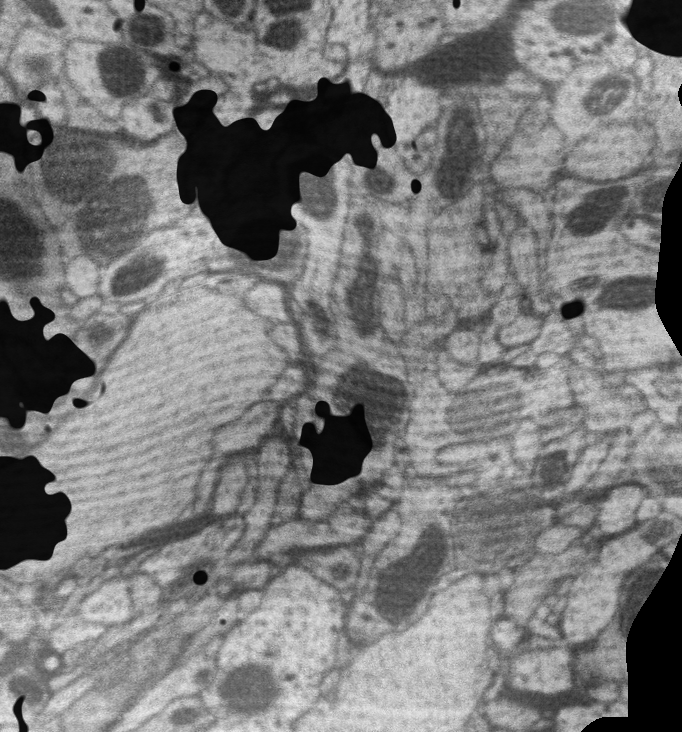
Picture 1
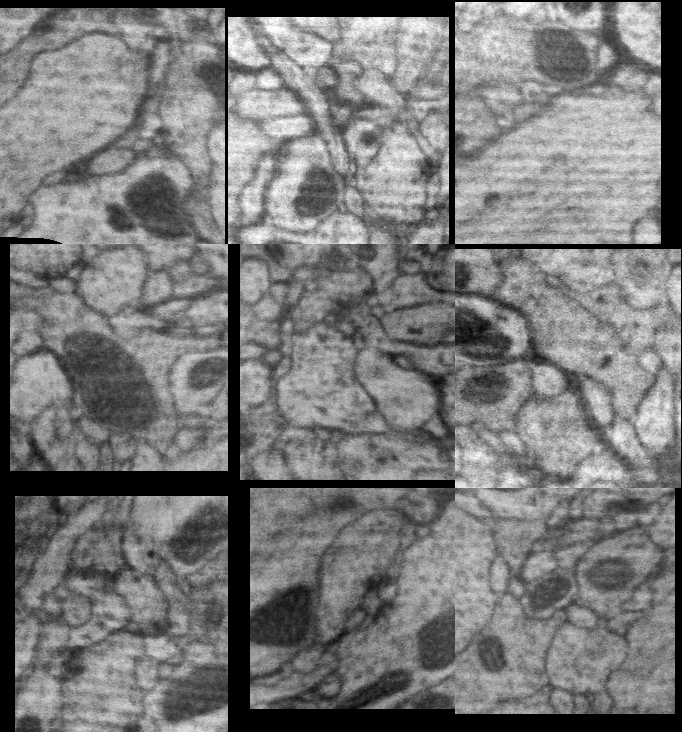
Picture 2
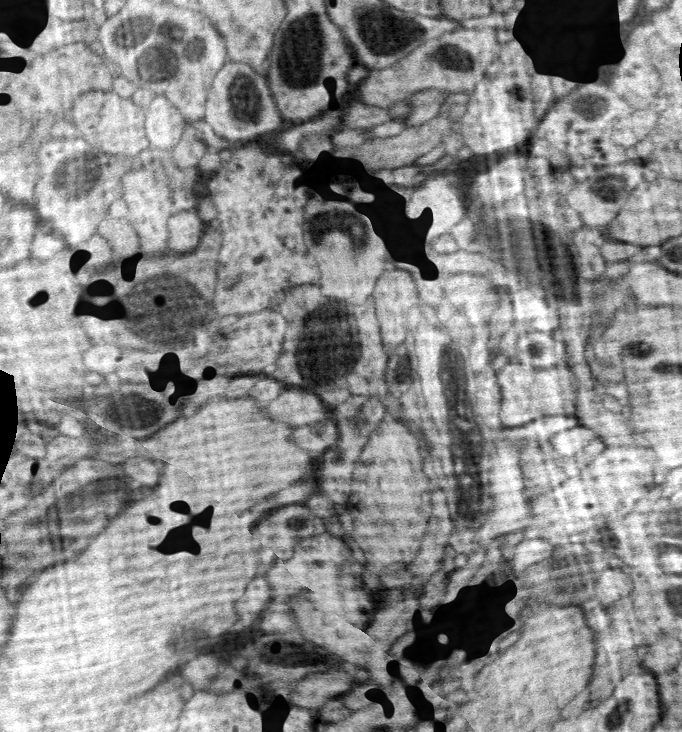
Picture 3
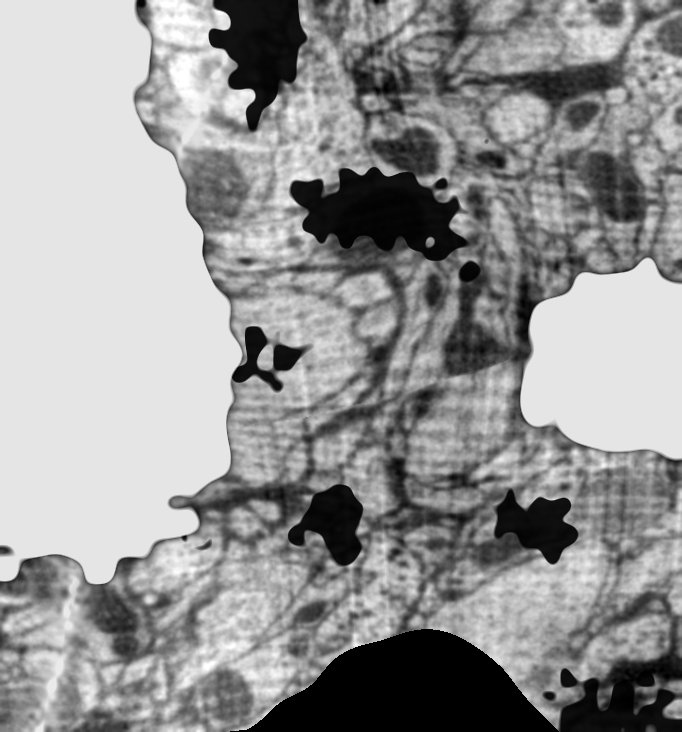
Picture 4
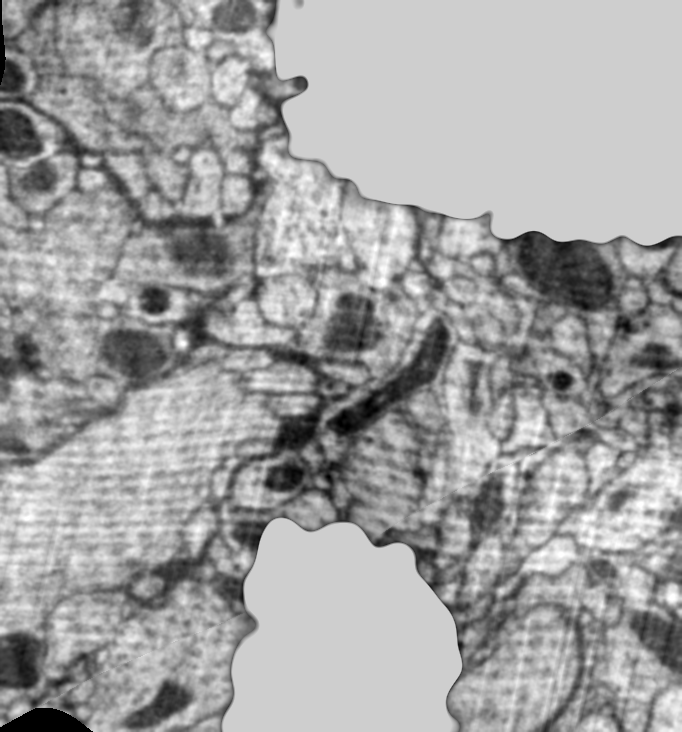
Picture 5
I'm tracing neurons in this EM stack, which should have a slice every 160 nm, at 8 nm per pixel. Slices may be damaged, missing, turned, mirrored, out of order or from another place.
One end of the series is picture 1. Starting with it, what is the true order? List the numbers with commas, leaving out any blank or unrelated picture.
1, 4, 3, 5, 2

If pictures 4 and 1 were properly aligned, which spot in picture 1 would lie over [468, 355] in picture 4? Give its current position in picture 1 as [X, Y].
[366, 389]

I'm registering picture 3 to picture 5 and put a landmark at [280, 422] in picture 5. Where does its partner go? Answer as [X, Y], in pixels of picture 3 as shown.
[284, 458]

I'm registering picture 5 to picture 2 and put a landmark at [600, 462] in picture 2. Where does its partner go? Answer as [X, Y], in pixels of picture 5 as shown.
[138, 251]

